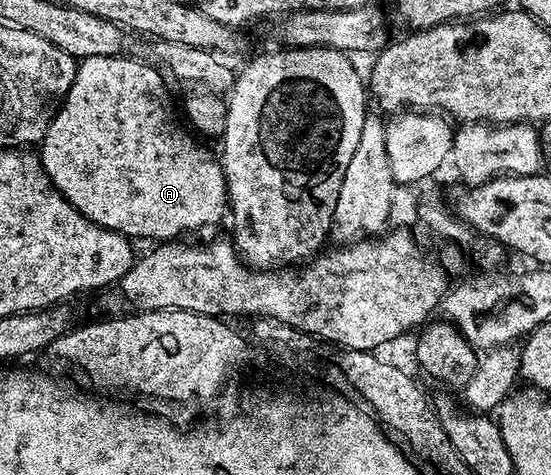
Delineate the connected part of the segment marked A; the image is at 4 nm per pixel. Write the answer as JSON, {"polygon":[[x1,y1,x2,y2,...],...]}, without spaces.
{"polygon":[[127,54,111,55,110,57,86,57,76,64,76,76,68,96,60,104,56,116,50,121,43,139,38,144,40,164,46,169,53,185,60,190,62,197,78,213,82,213,90,221,94,221,100,227,108,227,111,231,117,231,128,236,133,241,139,239,152,239,151,241,176,241,187,231,204,231,212,227,220,219,220,214,225,214,228,202,228,186,224,180,224,170,220,168,220,160,215,154,207,151,203,142,192,147,192,142,197,139,195,134,189,139,176,139,176,131,168,131,168,123,173,119,169,109,160,107,160,90,166,86,163,74,151,62,139,63,136,59,128,59]]}

